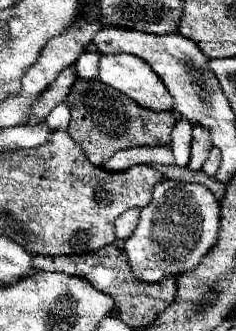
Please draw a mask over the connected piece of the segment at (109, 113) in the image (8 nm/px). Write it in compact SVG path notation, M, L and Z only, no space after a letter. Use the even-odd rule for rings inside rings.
M77 79L69 99L73 101L71 111L71 137L81 145L87 159L93 165L103 165L115 151L143 145L169 145L171 127L175 127L175 117L171 111L147 111L131 101L127 95L101 81Z

